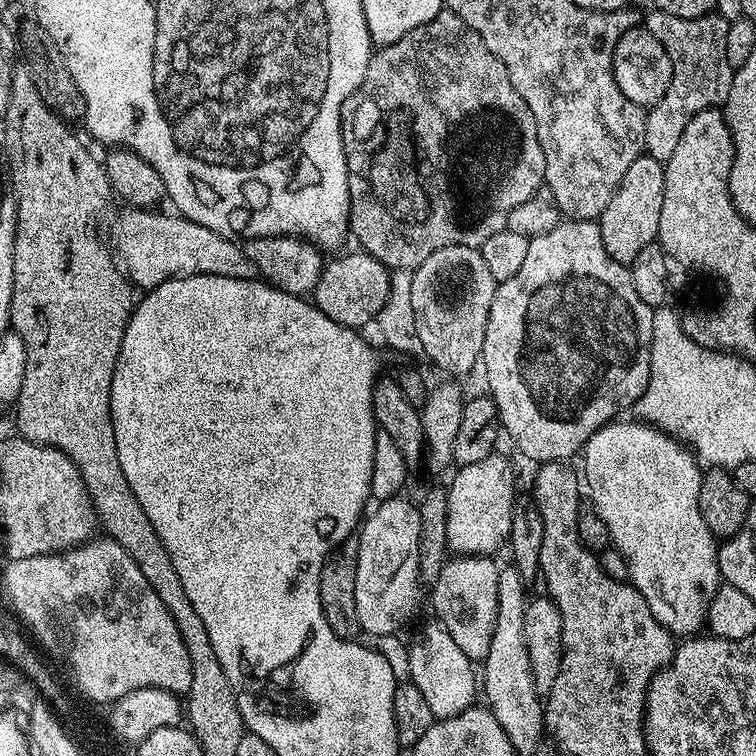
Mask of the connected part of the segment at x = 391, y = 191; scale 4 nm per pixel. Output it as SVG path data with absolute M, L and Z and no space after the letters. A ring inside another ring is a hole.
M442 10L430 22L410 30L398 42L385 44L373 51L370 62L366 66L366 78L346 98L340 115L340 133L344 136L344 153L348 167L348 189L350 190L350 214L348 222L351 235L363 251L368 252L375 260L382 262L389 270L415 270L430 254L446 246L470 246L479 248L486 238L491 238L508 226L510 210L518 206L518 202L526 202L539 188L545 187L546 158L542 154L542 146L538 142L538 130L534 126L534 114L530 114L530 106L522 102L522 98L514 90L510 82L510 74L506 74L506 66L494 54L490 54L490 46L482 42L482 38L462 18L450 11Z

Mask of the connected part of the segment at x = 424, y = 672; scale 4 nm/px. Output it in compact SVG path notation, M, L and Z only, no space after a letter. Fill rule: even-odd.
M439 622L424 624L412 636L407 645L409 654L410 683L418 686L420 693L426 698L433 717L436 720L454 718L462 714L462 710L473 707L478 700L478 672L474 662L458 650L454 638Z

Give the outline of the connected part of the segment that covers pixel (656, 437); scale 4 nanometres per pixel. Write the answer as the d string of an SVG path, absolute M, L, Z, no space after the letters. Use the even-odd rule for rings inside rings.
M629 419L630 421L623 420L605 424L583 446L584 472L582 468L582 480L586 485L586 496L587 499L588 496L592 499L589 501L591 507L595 508L598 518L602 518L602 522L606 522L606 530L610 530L611 547L619 550L626 558L628 563L628 580L642 594L642 598L646 598L646 606L650 606L650 614L654 614L654 618L658 618L658 622L667 632L684 638L689 634L699 633L705 627L708 618L708 607L714 598L716 589L722 583L720 563L716 557L718 540L717 537L712 535L710 526L706 526L706 518L702 518L700 507L698 506L702 468L696 457L692 455L691 451L677 437L670 436L667 432L661 432L659 428L647 422L633 422L631 419Z

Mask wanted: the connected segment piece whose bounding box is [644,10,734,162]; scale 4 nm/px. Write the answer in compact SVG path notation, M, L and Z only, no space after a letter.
M655 10L649 11L649 13L646 27L650 34L654 34L654 38L658 38L658 42L662 42L666 54L670 54L672 77L664 97L657 104L653 104L647 109L644 118L646 122L644 151L658 161L667 162L670 154L674 154L674 150L678 146L678 138L682 138L682 130L686 130L686 122L690 122L690 118L694 118L694 114L698 114L702 110L720 108L724 101L728 99L734 71L728 65L728 59L726 58L726 34L728 33L729 21L715 14L700 18L683 19L674 18L673 15Z

